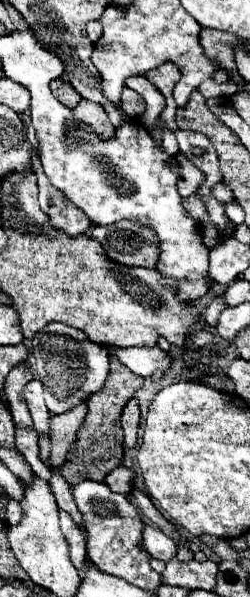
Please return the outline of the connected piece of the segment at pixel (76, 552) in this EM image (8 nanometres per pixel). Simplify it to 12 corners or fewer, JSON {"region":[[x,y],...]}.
{"region":[[60,511],[60,527],[70,545],[76,569],[86,561],[86,537],[80,527]]}

